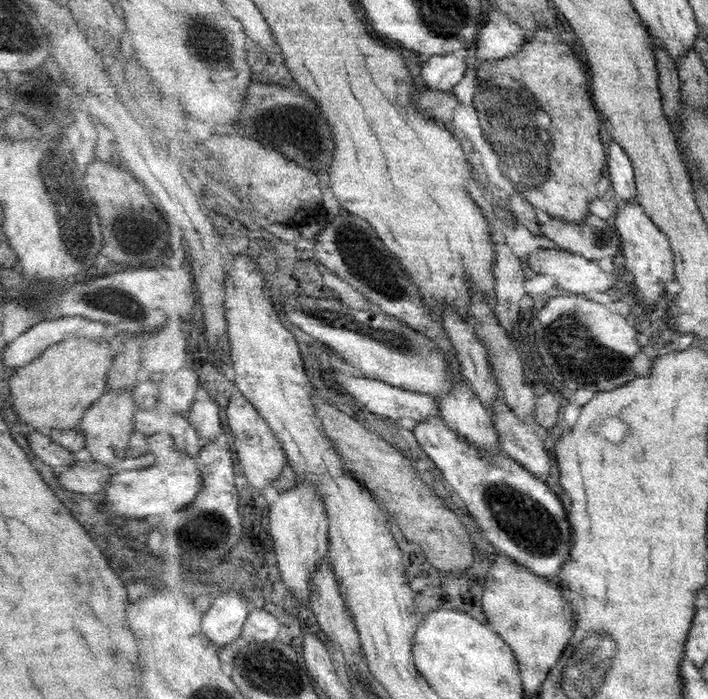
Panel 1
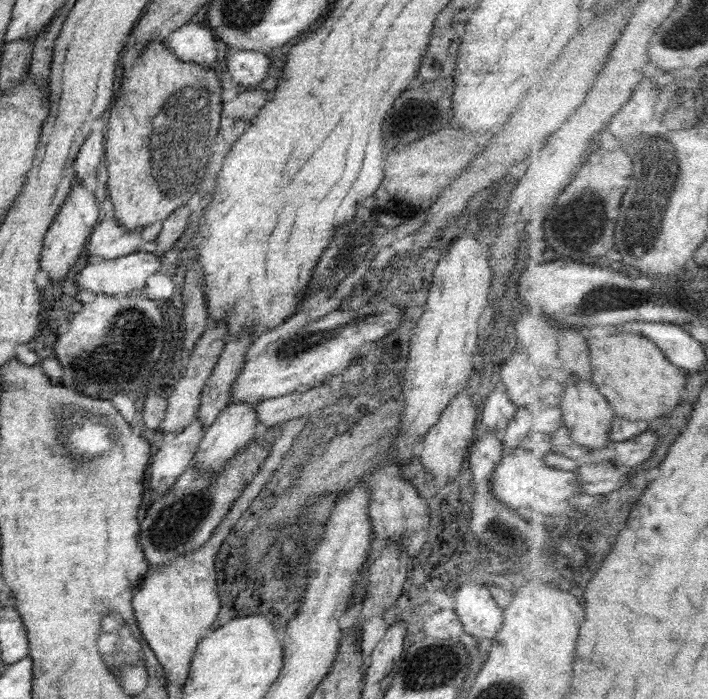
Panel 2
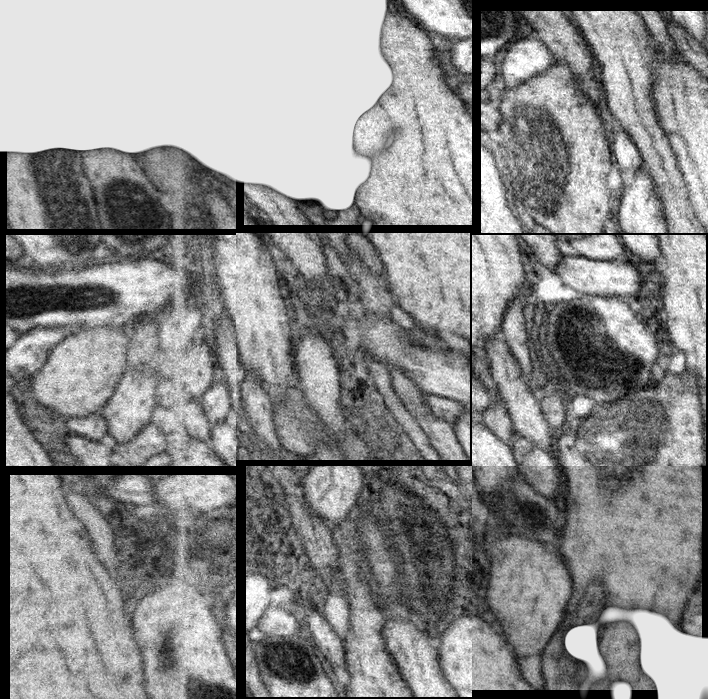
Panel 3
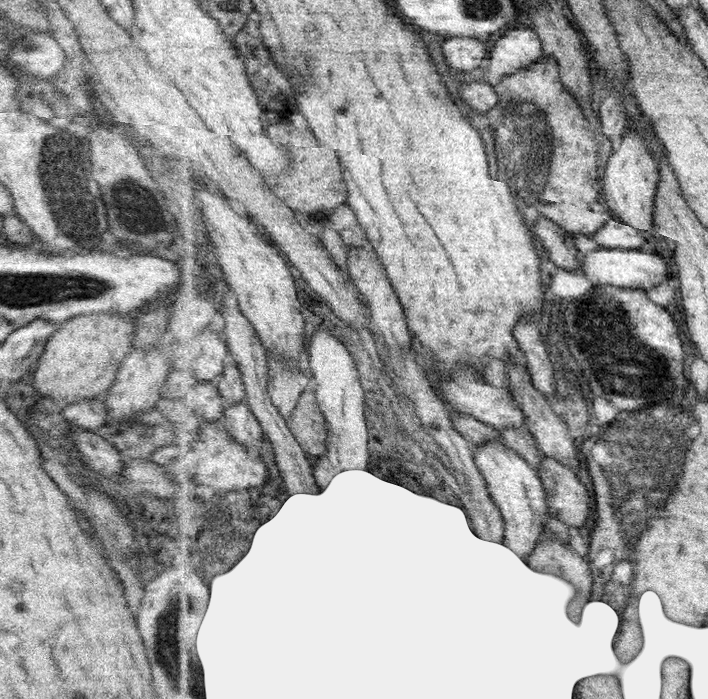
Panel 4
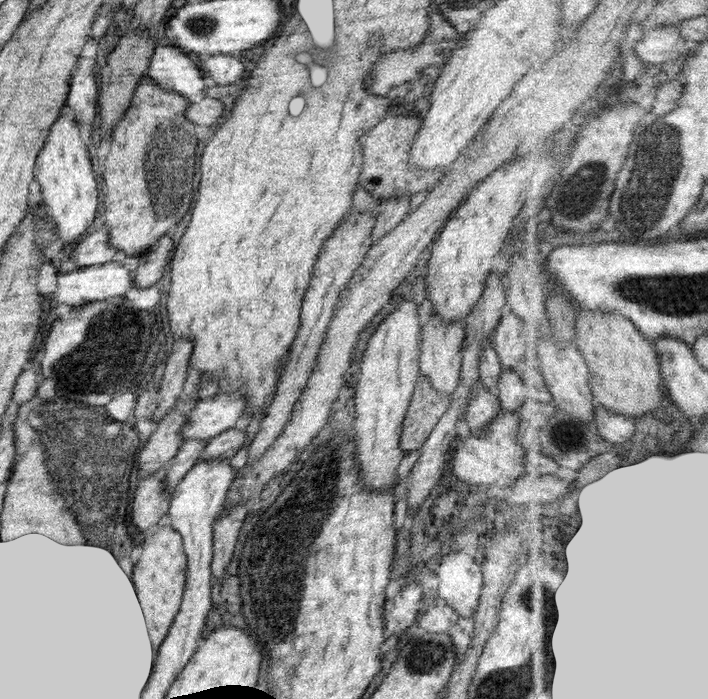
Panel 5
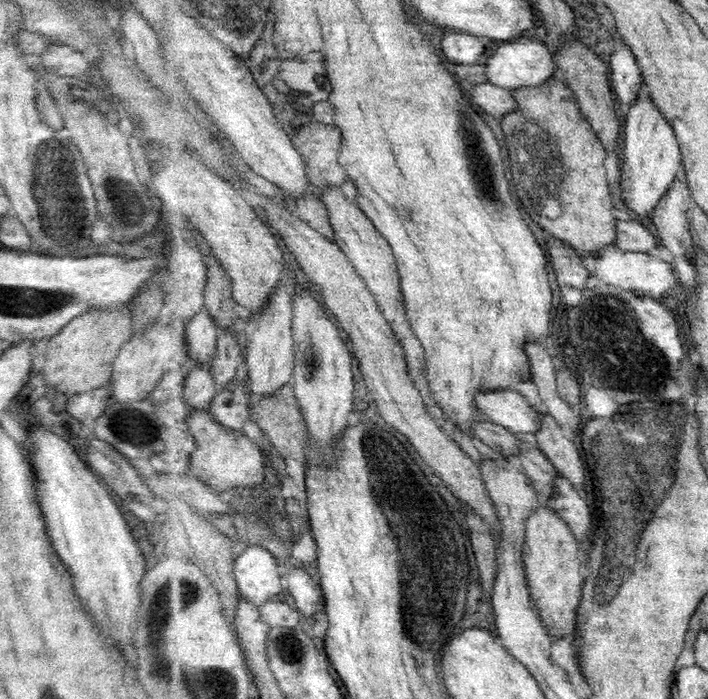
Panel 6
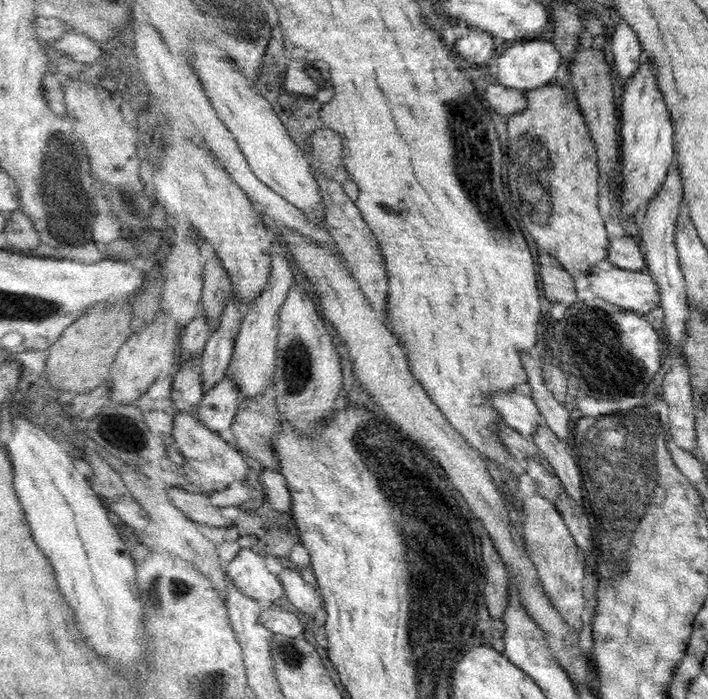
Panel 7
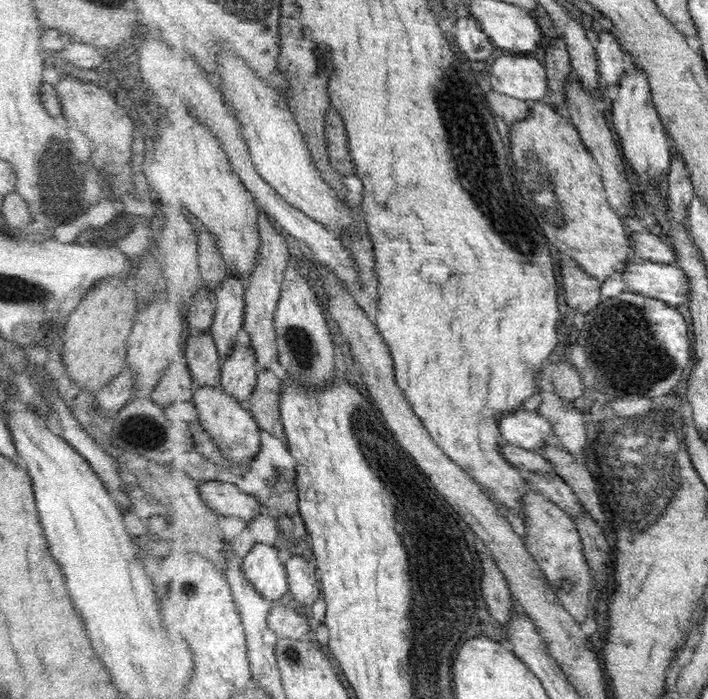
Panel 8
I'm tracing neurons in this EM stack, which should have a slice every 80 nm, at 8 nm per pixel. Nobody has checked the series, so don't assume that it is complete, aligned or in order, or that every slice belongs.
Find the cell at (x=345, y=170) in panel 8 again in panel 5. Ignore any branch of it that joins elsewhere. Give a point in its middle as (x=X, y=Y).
(x=385, y=173)

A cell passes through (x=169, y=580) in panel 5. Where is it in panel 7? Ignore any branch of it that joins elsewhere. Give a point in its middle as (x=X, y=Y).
(x=560, y=561)

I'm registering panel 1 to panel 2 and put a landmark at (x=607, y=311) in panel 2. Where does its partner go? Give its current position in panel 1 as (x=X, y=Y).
(x=102, y=309)

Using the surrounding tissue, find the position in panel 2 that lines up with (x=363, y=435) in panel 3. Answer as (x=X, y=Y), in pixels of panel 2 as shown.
(x=341, y=442)

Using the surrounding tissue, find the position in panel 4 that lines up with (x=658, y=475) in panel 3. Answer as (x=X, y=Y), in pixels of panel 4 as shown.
(x=683, y=494)

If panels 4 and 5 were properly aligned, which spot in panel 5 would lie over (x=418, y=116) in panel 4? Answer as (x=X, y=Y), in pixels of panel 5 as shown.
(x=269, y=129)

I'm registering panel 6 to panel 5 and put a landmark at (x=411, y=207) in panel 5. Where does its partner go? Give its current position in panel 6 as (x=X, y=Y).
(x=297, y=212)

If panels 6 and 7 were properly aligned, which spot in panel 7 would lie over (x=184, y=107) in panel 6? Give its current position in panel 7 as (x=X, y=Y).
(x=187, y=106)

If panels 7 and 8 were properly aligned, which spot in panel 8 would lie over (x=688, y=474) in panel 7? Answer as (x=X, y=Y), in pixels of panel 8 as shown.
(x=707, y=474)

